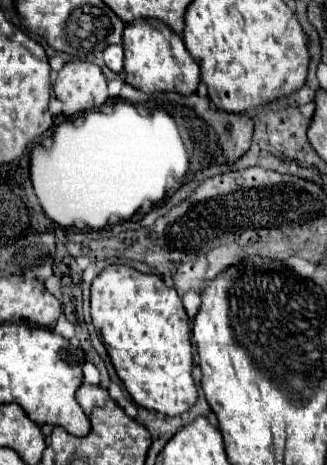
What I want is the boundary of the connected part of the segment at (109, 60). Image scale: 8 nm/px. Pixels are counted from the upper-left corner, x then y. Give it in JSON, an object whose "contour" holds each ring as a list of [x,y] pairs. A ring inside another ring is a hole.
{"contour":[[[111,45],[103,51],[103,59],[105,59],[105,65],[115,71],[115,73],[121,73],[123,71],[123,49],[121,45]]]}

